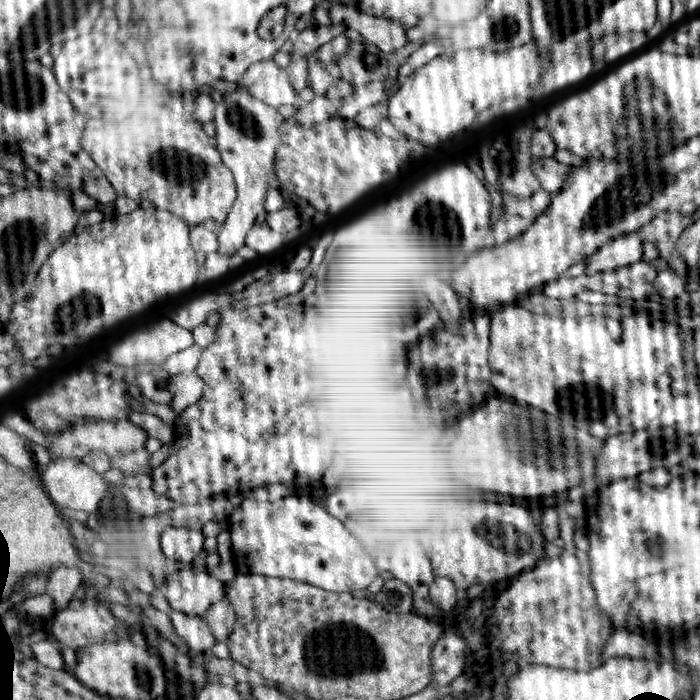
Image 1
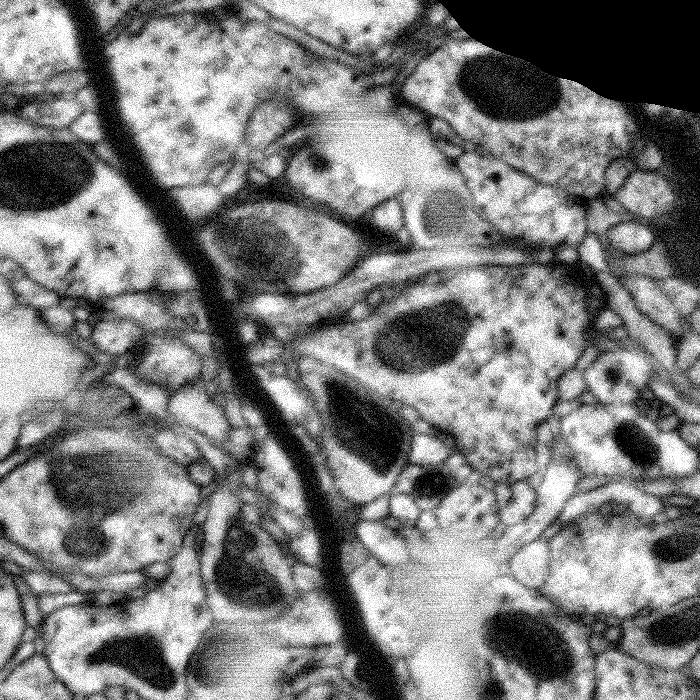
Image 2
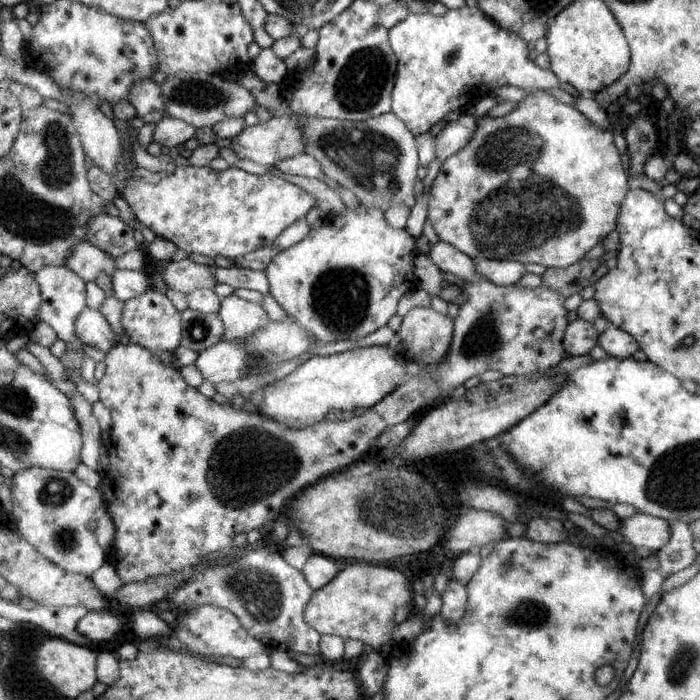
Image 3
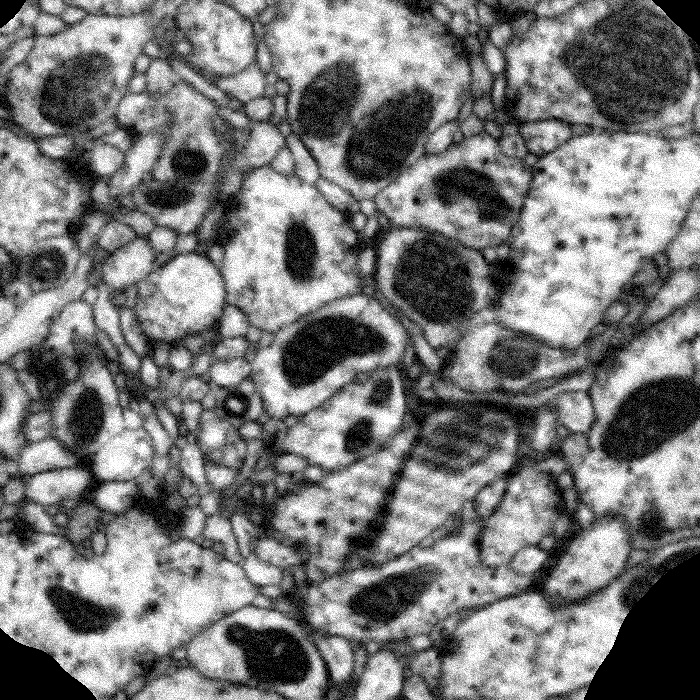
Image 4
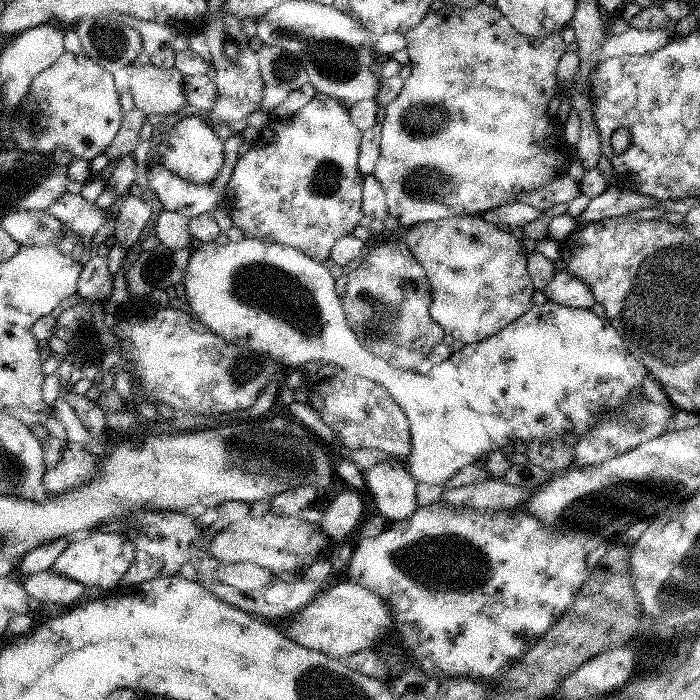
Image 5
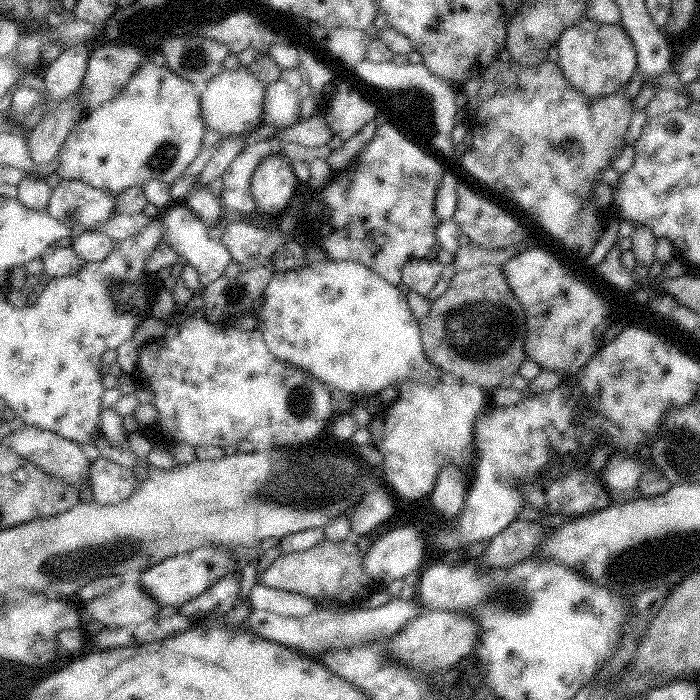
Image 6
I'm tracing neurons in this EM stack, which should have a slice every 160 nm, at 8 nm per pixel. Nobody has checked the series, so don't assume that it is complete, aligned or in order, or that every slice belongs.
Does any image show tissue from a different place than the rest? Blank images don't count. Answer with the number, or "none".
none

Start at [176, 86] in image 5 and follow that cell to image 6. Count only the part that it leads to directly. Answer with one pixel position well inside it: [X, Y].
[234, 102]

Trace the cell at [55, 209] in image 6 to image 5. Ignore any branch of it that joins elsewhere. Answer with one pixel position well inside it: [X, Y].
[16, 180]

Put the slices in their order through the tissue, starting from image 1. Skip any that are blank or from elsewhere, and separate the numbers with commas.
1, 2, 3, 4, 5, 6

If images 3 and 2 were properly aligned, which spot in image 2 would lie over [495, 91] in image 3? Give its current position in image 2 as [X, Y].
[99, 608]

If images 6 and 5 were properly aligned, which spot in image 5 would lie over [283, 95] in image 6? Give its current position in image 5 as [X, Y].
[189, 79]

